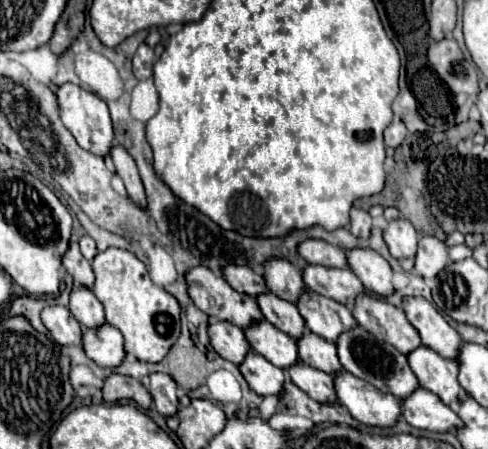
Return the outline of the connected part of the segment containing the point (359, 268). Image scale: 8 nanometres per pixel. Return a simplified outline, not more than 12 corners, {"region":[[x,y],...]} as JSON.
{"region":[[372,248],[346,250],[350,270],[376,296],[394,290],[390,264]]}

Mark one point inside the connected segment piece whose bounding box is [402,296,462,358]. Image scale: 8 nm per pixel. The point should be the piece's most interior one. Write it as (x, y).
(436, 333)

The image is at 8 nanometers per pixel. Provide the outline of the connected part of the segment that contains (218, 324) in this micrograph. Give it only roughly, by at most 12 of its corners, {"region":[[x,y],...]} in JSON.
{"region":[[208,322],[212,348],[240,364],[250,350],[242,328]]}

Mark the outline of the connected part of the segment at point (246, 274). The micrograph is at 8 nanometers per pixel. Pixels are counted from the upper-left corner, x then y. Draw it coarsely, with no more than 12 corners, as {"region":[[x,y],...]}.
{"region":[[228,264],[222,276],[236,292],[266,292],[264,278],[242,264]]}

